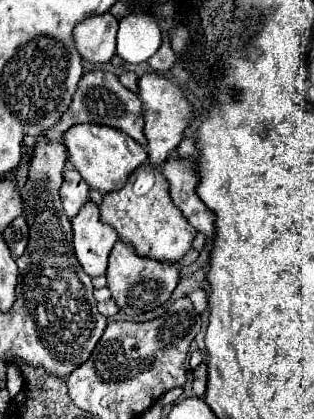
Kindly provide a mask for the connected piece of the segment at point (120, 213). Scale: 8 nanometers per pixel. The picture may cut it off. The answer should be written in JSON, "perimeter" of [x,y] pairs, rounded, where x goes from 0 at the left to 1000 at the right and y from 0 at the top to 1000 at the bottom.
{"perimeter":[[[506,399],[487,403],[487,418],[494,418],[494,442],[462,465],[424,461],[430,413],[424,422],[411,422],[392,451],[328,465],[322,527],[354,537],[379,556],[379,575],[411,580],[436,609],[475,613],[494,623],[525,623],[525,628],[570,628],[570,618],[583,618],[608,594],[608,580],[627,551],[608,547],[602,527],[589,527],[570,499],[545,484],[532,427],[519,422]]]}

